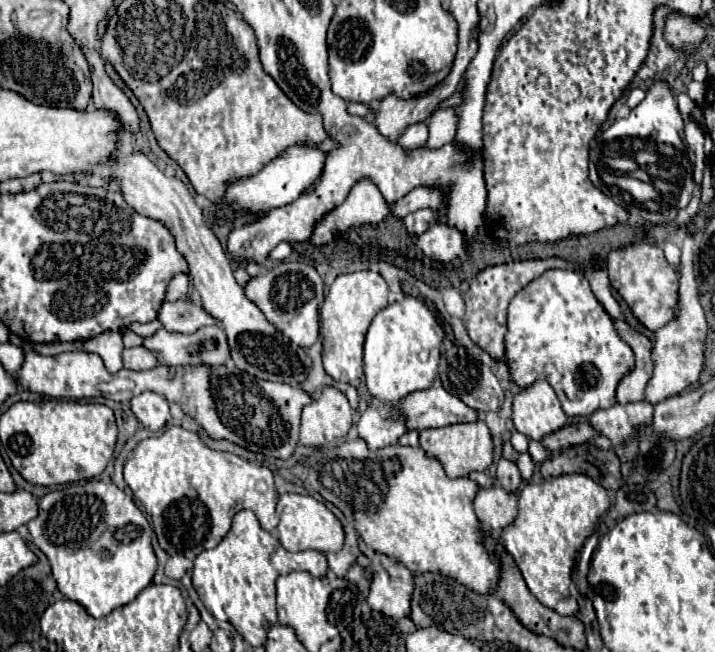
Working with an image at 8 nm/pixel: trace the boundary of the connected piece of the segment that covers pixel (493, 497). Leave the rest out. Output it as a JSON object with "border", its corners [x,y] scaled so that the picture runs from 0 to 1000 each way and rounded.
{"border":[[[699,744],[688,750],[671,750],[663,765],[663,784],[674,805],[680,805],[688,817],[697,817],[722,796],[724,762]]]}

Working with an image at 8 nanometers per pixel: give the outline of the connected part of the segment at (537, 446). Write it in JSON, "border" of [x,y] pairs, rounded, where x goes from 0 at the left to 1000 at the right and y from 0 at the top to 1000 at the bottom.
{"border":[[[741,676],[738,695],[744,698],[747,710],[755,710],[755,707],[764,707],[764,704],[766,704],[766,689],[764,689],[755,676]]]}

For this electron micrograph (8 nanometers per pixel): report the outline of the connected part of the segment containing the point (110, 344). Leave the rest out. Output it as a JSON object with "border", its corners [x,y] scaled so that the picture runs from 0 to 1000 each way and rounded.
{"border":[[[140,511],[117,526],[117,538],[137,541],[154,572],[171,566],[171,526],[165,526],[165,511]]]}

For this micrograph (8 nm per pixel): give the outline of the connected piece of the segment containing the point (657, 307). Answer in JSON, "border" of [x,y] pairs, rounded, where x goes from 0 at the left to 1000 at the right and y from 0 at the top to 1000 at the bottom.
{"border":[[[884,373],[876,382],[853,385],[848,397],[848,413],[856,440],[870,452],[887,486],[901,502],[906,502],[909,508],[920,508],[943,486],[943,471],[948,462],[948,416],[934,406],[923,376]]]}

